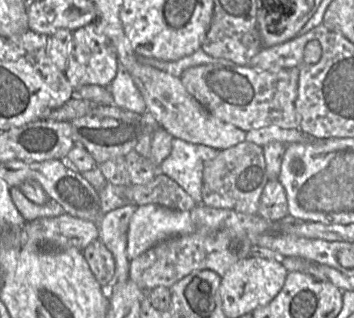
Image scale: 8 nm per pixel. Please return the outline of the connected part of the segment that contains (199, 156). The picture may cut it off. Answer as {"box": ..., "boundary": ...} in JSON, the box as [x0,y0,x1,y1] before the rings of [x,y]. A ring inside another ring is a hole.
{"box":[158,138,219,204],"boundary":[[[173,138],[171,153],[158,170],[182,187],[196,204],[202,204],[204,164],[218,153],[219,150],[214,148]]]}

